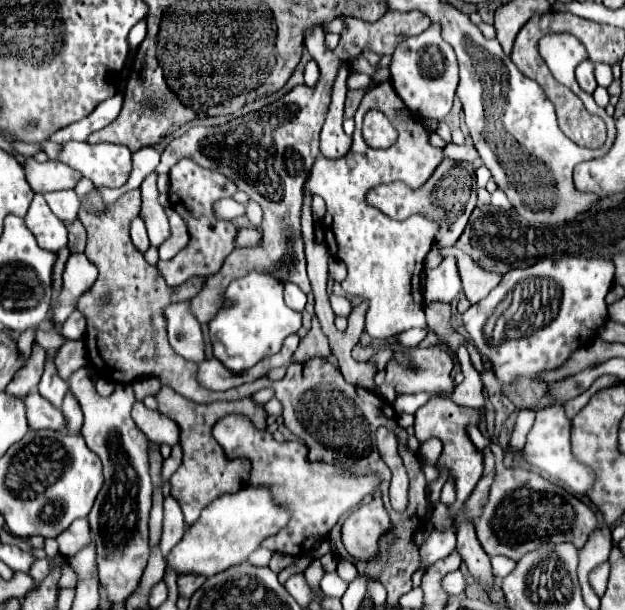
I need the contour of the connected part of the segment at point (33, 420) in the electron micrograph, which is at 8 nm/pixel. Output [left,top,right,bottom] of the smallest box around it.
[25,391,63,431]

